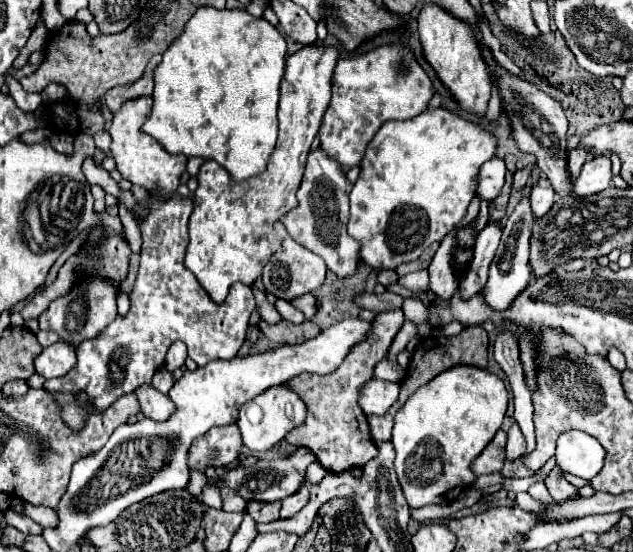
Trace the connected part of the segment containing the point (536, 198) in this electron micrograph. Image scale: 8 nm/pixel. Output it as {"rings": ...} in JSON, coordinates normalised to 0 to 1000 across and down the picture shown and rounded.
{"rings":[[[855,322],[839,341],[839,373],[842,373],[845,391],[852,395],[852,391],[864,388],[864,380],[874,370],[877,370],[877,348],[870,344],[870,330],[864,330],[864,322]]]}

